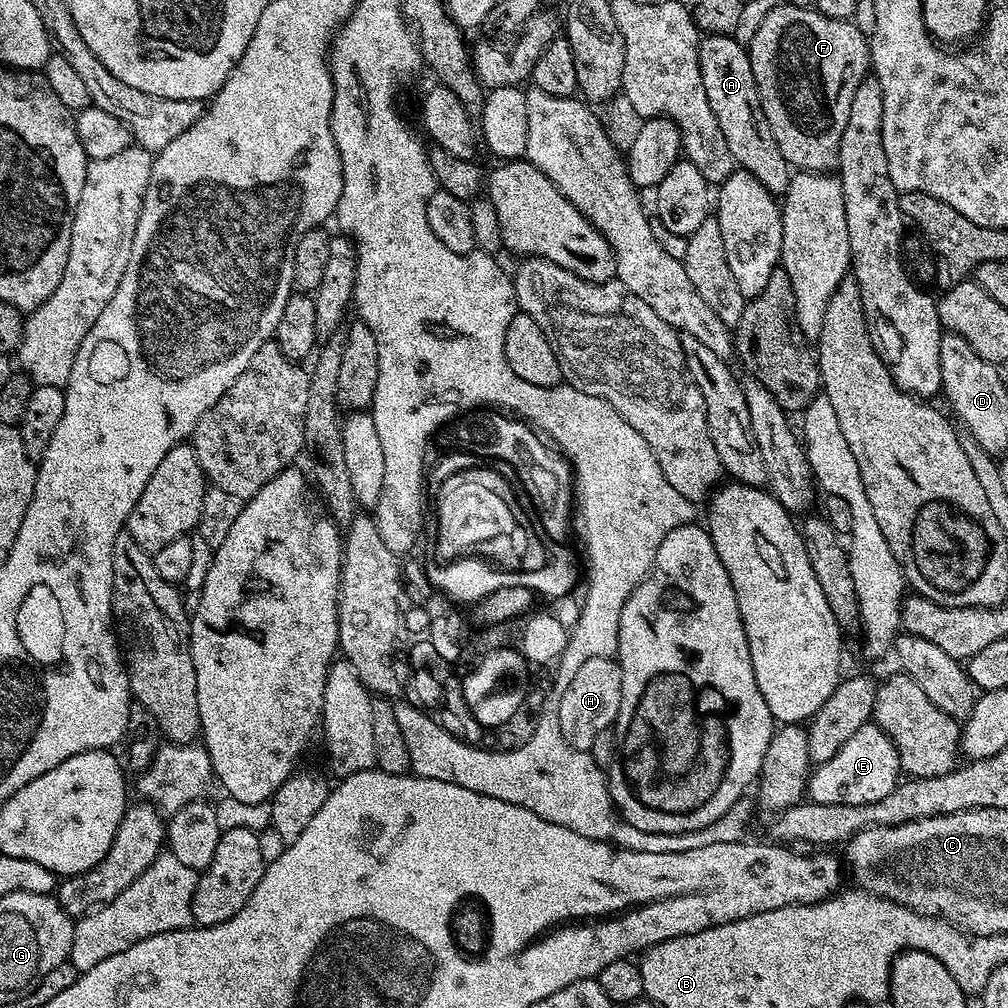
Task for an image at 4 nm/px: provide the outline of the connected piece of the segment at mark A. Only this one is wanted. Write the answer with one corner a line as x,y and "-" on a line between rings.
732,34
705,35
700,41
698,62
702,74
702,86
706,86
706,98
710,102
710,110
714,110
714,118
718,118
718,126
722,126
726,146
730,146
730,154
737,165
743,171
754,174
754,178
758,178
758,182
762,182
762,186
766,186
768,192
784,193
794,172
782,150
778,150
778,142
774,142
774,134
770,134
770,122
766,122
766,114
762,110
762,98
754,82
754,70
750,70
747,47
739,44

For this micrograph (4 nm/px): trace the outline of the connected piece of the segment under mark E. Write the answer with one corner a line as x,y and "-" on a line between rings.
869,722
860,727
853,736
830,758
830,762
815,765
808,777
807,799
814,804
873,804
895,790
902,779
900,755
894,742
876,723

